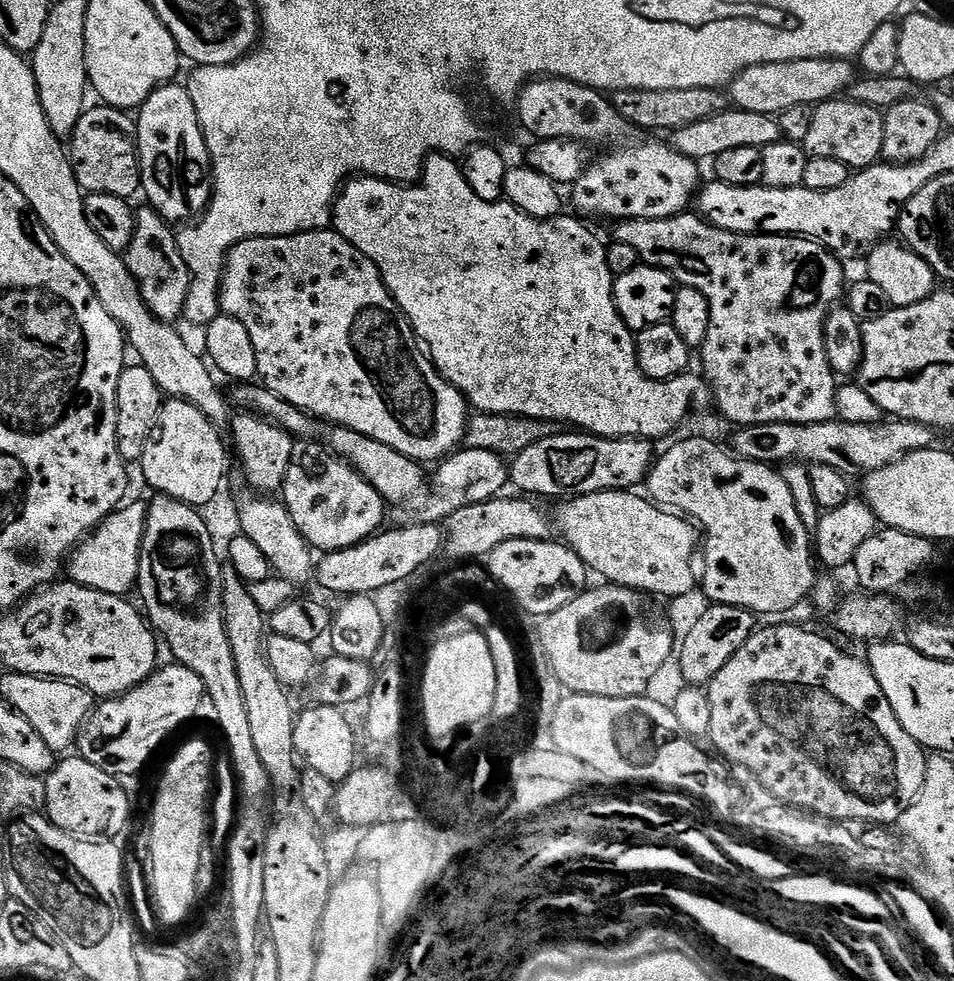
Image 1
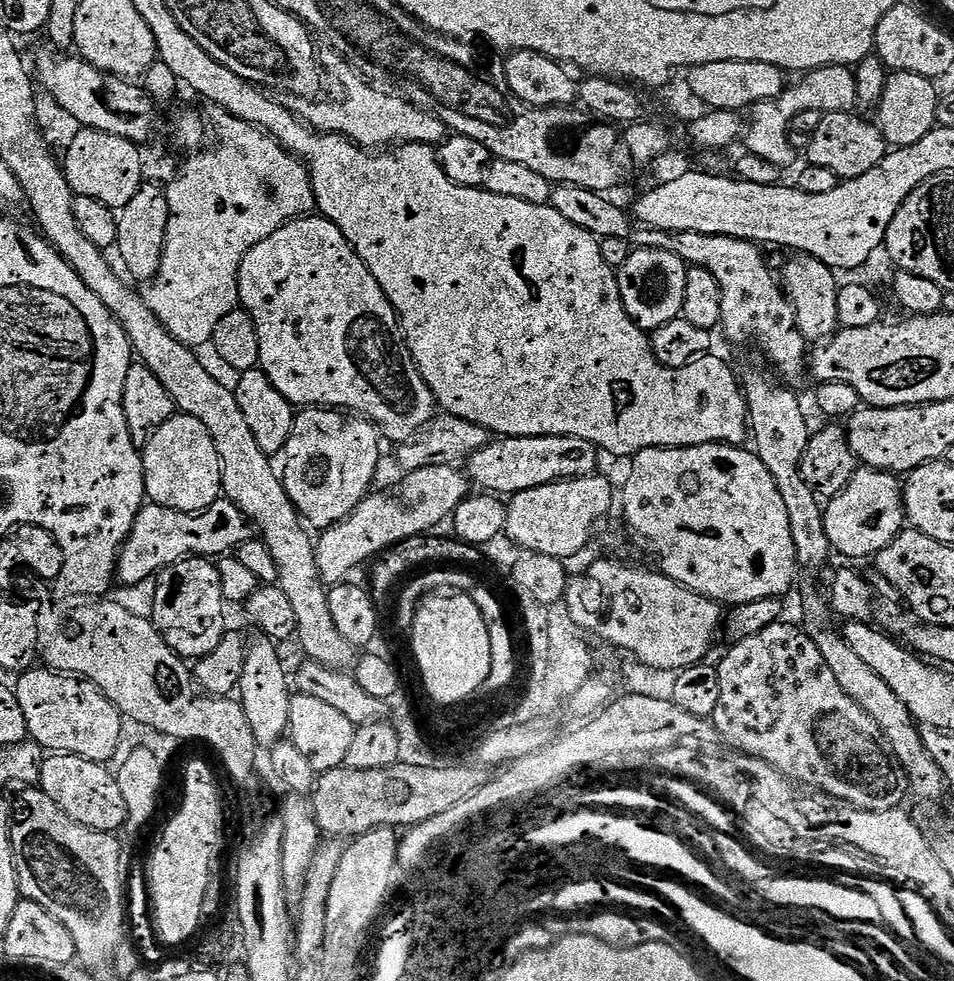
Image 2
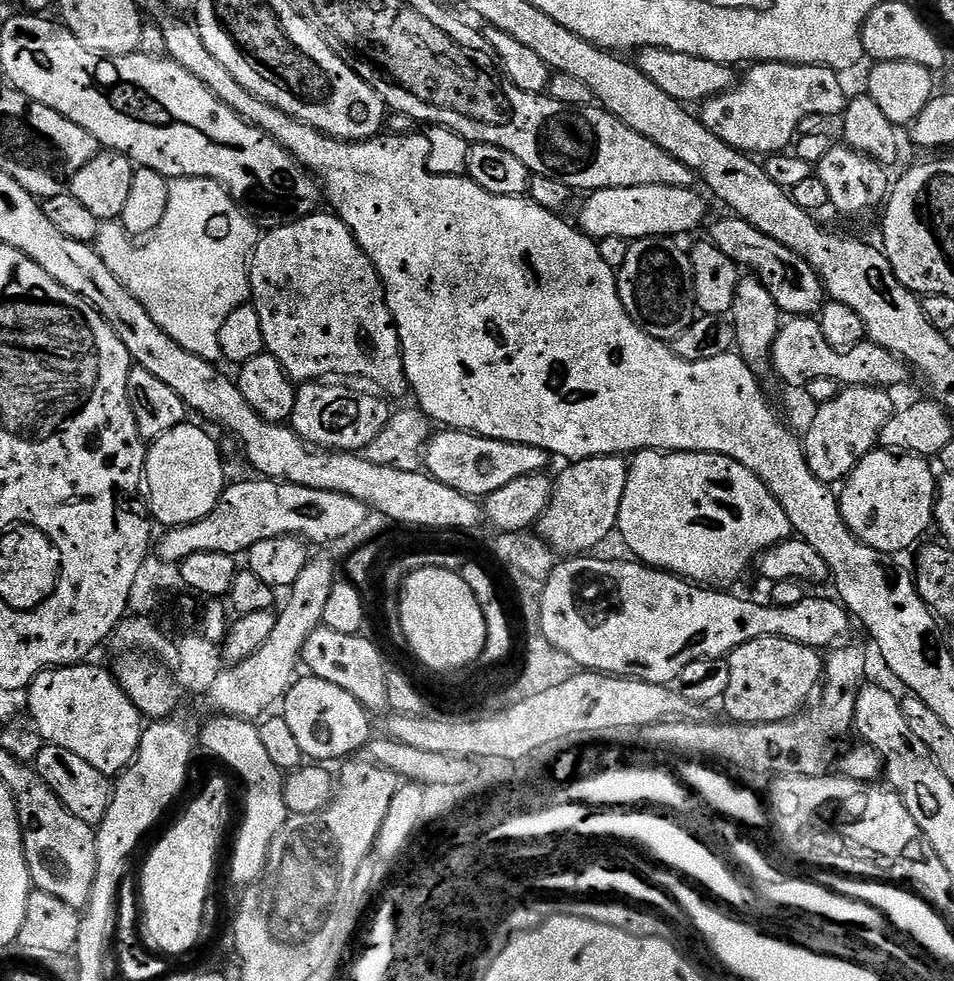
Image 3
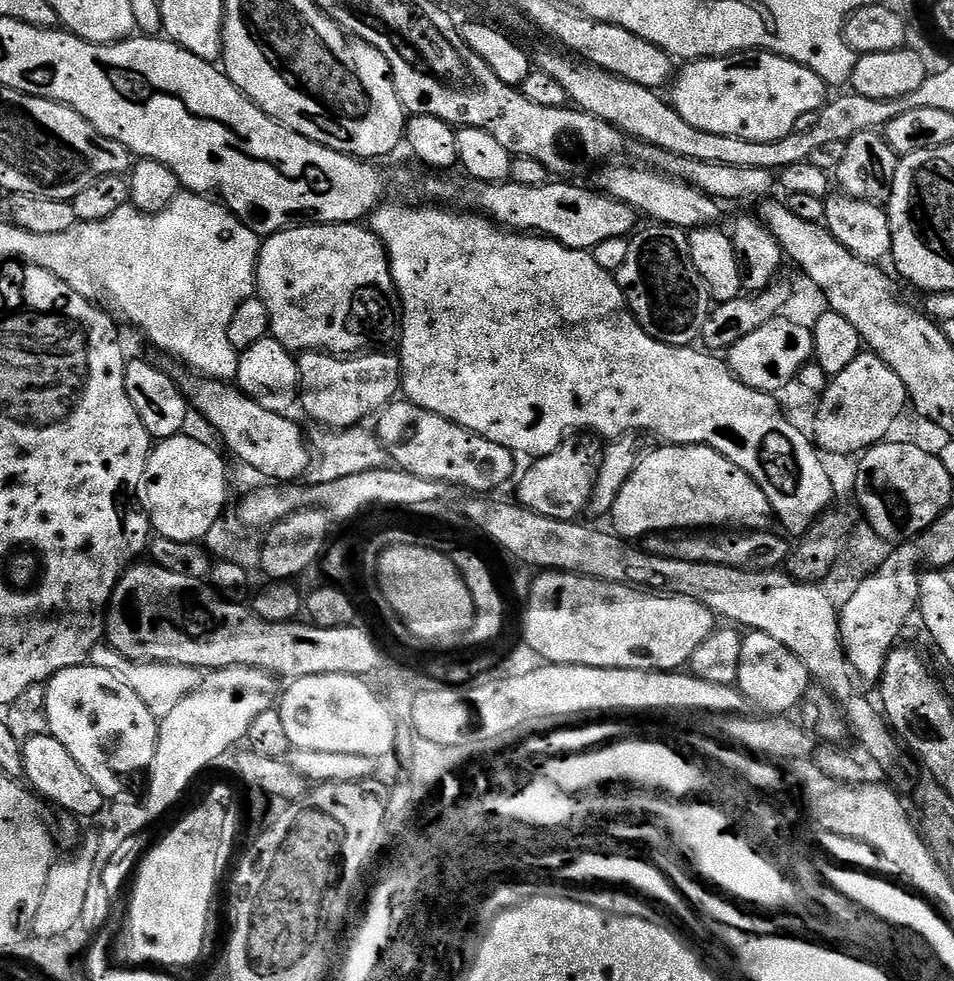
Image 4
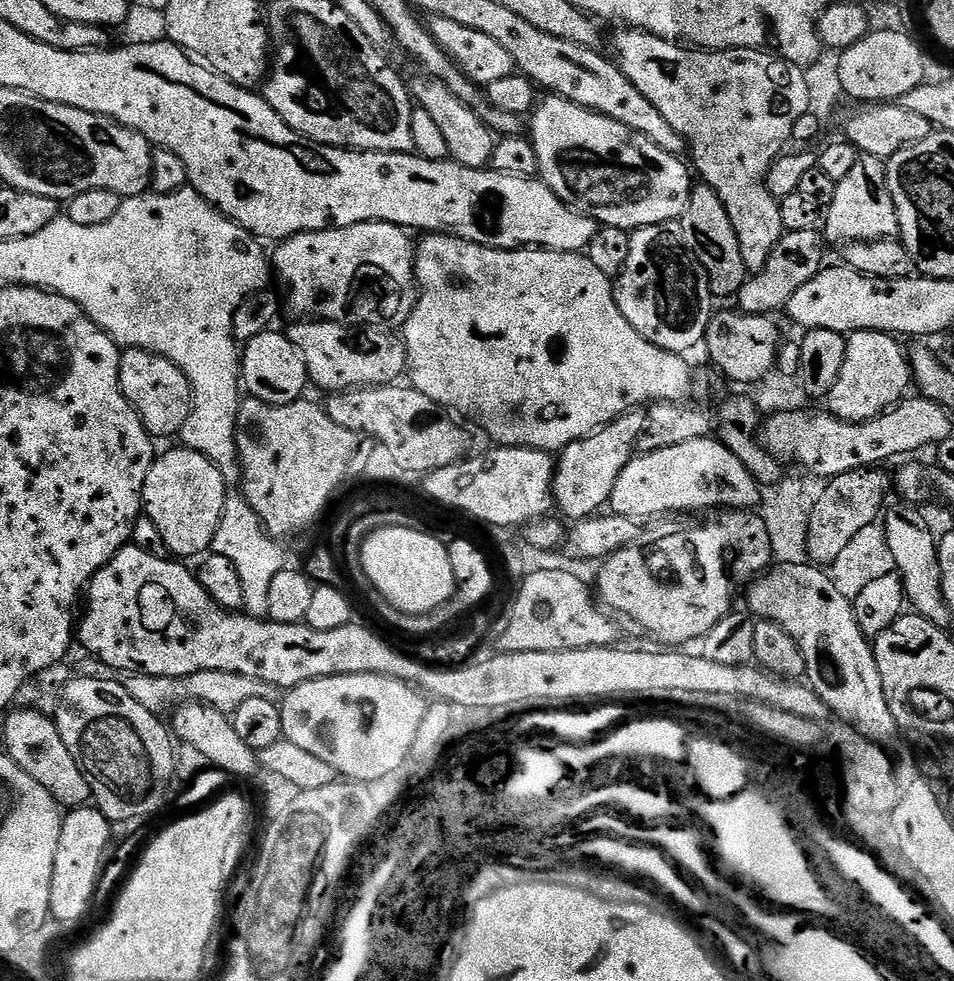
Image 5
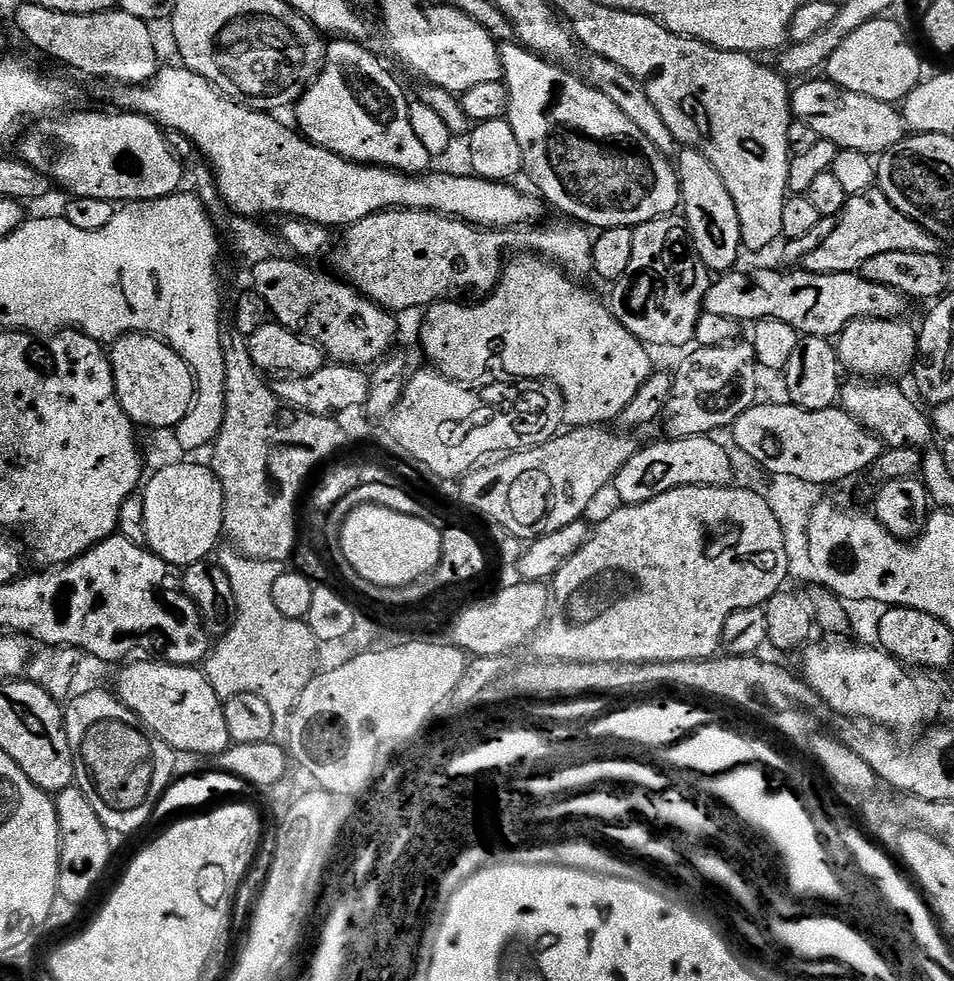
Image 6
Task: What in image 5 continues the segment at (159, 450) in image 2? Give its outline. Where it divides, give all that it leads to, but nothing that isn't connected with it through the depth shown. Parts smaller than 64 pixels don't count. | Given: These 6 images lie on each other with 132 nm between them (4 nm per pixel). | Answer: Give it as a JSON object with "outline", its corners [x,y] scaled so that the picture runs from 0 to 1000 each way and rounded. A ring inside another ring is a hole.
{"outline":[[[192,455],[183,456],[160,468],[151,492],[149,522],[161,532],[181,568],[209,568],[221,560],[233,528],[235,488],[212,463]]]}

